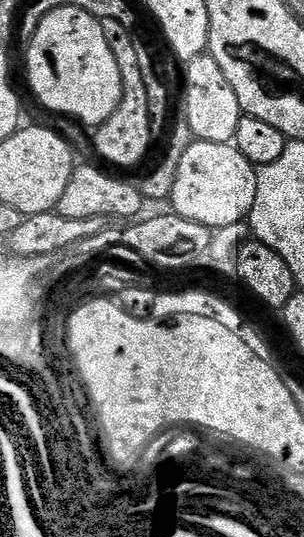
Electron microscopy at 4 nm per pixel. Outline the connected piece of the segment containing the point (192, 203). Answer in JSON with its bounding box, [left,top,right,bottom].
[170,140,258,231]

